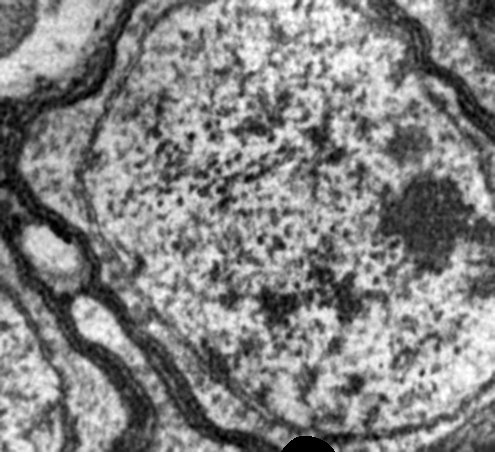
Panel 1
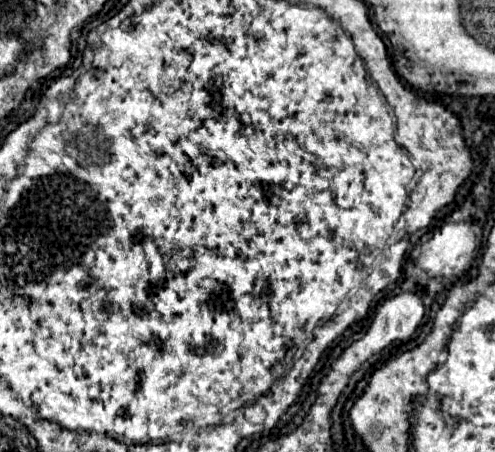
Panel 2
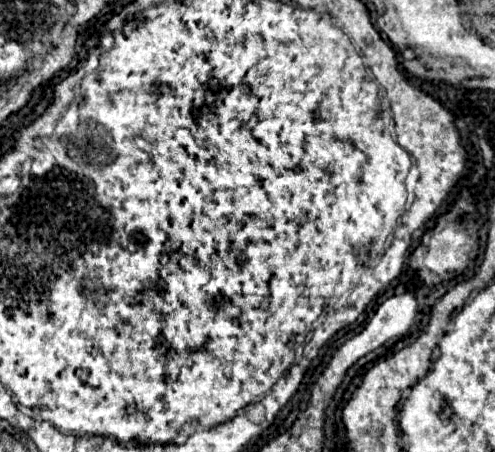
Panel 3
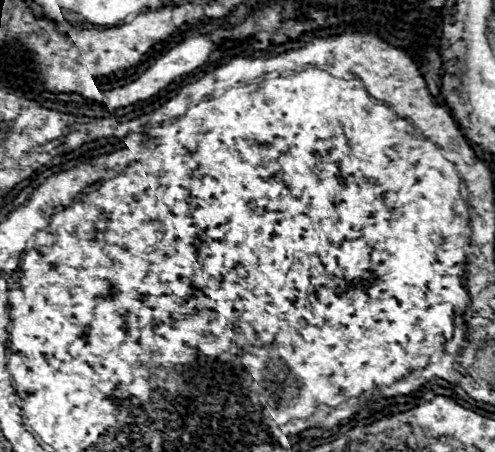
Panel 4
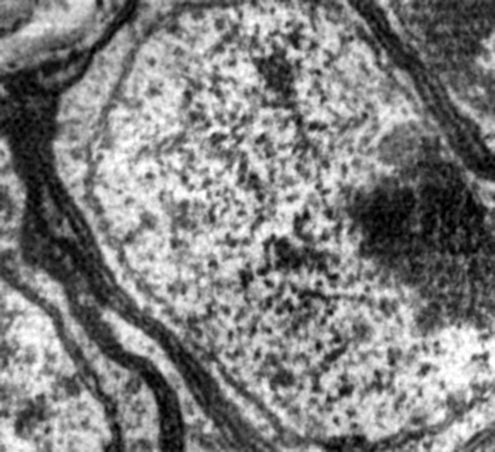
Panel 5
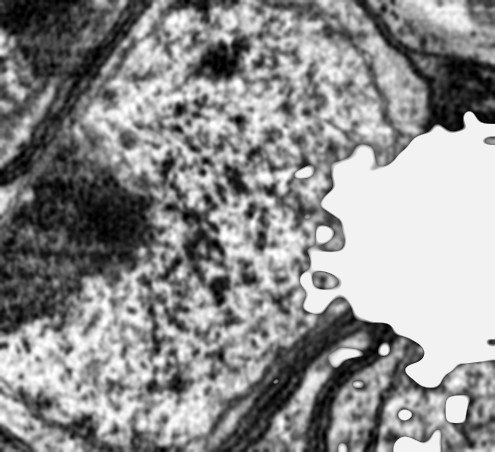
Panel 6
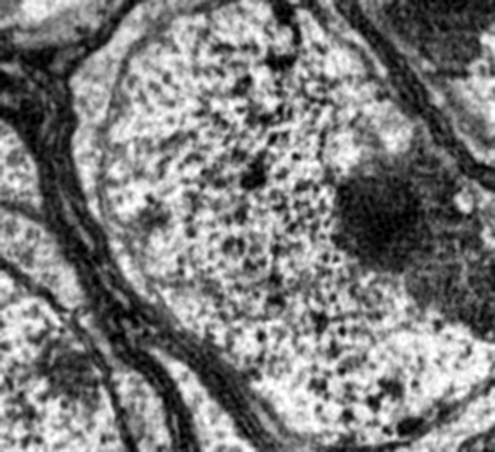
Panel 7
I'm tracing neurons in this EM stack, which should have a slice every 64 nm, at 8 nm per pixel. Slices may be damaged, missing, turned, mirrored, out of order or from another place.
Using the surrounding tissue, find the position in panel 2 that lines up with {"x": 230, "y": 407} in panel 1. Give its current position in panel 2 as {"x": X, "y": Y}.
{"x": 264, "y": 407}

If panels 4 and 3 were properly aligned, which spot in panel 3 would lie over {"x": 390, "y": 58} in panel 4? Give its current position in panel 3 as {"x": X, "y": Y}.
{"x": 436, "y": 124}

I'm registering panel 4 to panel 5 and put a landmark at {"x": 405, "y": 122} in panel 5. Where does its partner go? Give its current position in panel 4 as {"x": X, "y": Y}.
{"x": 300, "y": 394}

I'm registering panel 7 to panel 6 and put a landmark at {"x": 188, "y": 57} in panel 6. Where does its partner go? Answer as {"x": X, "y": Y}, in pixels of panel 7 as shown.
{"x": 306, "y": 57}

